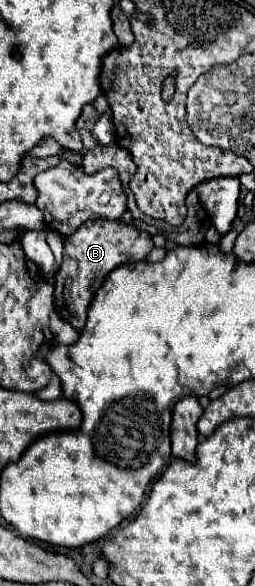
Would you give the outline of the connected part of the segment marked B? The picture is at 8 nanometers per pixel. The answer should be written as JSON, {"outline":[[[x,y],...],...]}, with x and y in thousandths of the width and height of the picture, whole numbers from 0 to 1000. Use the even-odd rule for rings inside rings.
{"outline":[[[376,374],[353,381],[322,381],[306,394],[290,394],[251,408],[251,445],[220,462],[220,483],[212,483],[220,490],[212,510],[227,538],[251,548],[267,548],[298,565],[314,565],[337,551],[353,514],[384,497],[384,490],[400,486],[400,480],[416,476],[416,469],[463,452],[573,442],[596,422],[604,415],[573,394],[541,394],[533,387],[494,384],[478,377]]]}

